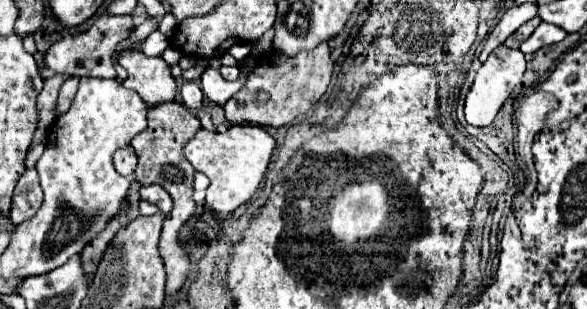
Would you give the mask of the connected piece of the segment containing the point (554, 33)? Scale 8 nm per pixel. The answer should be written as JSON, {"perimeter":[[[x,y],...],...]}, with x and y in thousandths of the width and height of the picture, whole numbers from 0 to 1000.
{"perimeter":[[[918,74],[918,87],[905,107],[905,120],[898,133],[888,139],[888,165],[898,178],[898,172],[911,172],[915,159],[928,152],[928,146],[942,146],[942,139],[952,139],[963,126],[963,100],[949,81],[935,81],[935,74]]]}

